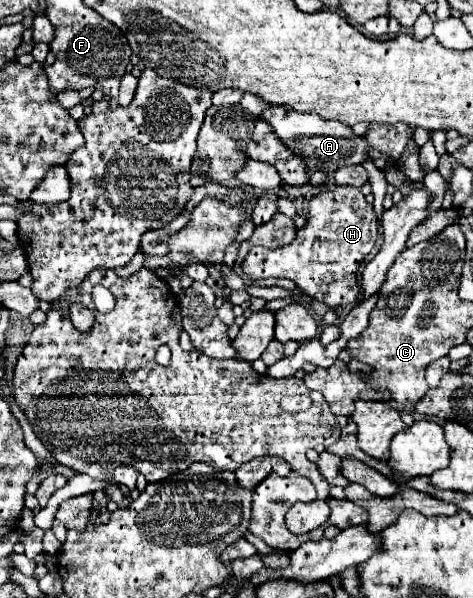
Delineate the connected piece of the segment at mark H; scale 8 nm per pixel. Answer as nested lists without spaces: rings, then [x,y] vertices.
[[[337,187],[319,193],[309,203],[309,221],[297,231],[293,243],[274,250],[253,247],[243,262],[243,272],[251,279],[280,277],[291,279],[297,287],[327,303],[329,307],[353,305],[359,299],[357,269],[359,263],[371,253],[379,237],[379,221],[357,187]]]

